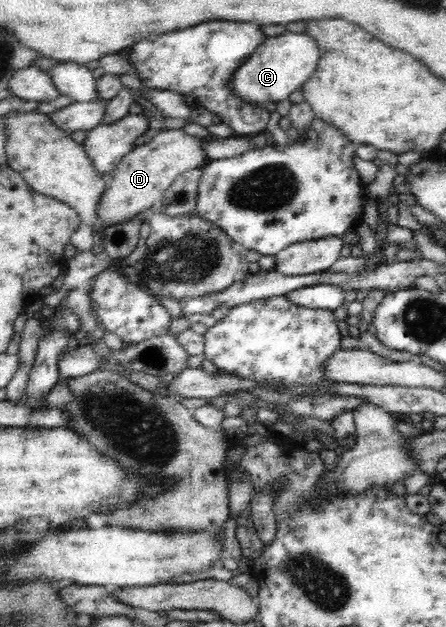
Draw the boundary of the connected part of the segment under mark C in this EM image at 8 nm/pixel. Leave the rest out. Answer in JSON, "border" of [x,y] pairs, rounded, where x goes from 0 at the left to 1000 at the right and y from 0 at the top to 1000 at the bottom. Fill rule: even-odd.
{"border":[[[639,49],[621,57],[601,57],[525,118],[522,147],[547,161],[587,167],[641,159],[650,148],[673,144],[677,134],[695,128],[713,96],[711,67],[691,53]]]}

